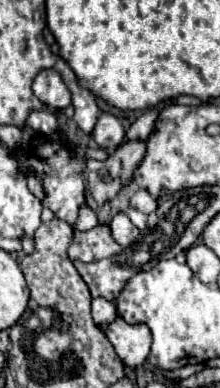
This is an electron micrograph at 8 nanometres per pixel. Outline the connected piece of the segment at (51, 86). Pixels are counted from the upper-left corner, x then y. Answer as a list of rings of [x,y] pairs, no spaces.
[[[52,68],[42,70],[36,80],[34,80],[34,94],[36,98],[56,110],[64,110],[66,106],[70,106],[70,92],[66,88],[66,84],[62,82],[60,74]]]

